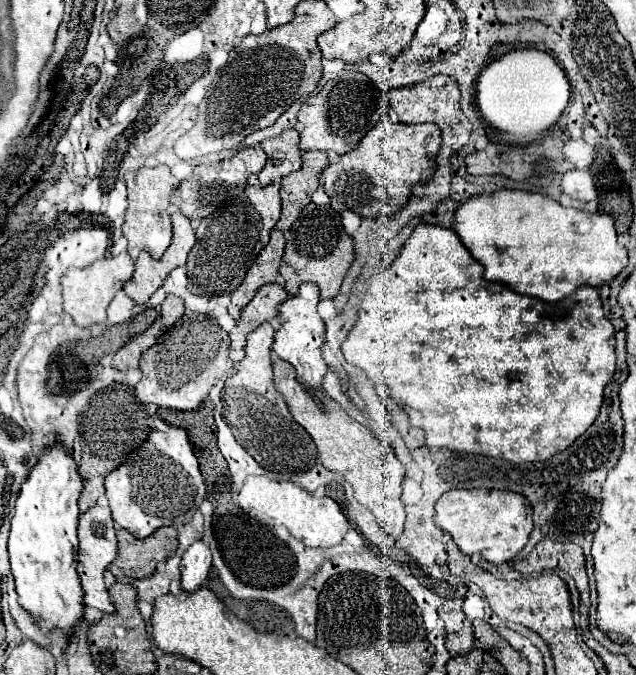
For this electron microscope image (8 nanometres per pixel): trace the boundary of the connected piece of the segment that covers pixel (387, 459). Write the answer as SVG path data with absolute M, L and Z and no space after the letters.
M284 360L274 362L276 390L286 398L294 420L300 426L304 426L306 432L312 436L312 440L318 448L318 458L322 460L324 468L330 472L342 474L352 484L354 498L358 500L358 504L372 510L378 526L390 536L390 532L394 532L394 522L406 522L404 504L400 500L404 466L396 458L390 444L384 444L376 436L372 436L372 432L366 426L362 426L354 418L350 418L346 414L346 410L342 406L338 406L332 398L330 400L326 398L324 400L326 410L320 410L320 406L314 402L314 398L310 394L306 394L306 388L296 380L294 372L296 372L294 366L290 366L288 362L284 362Z

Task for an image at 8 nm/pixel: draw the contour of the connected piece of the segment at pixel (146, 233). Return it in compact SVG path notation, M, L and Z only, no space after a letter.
M148 166L126 172L126 186L130 188L130 206L122 232L128 238L130 248L146 250L153 258L160 258L166 252L172 240L172 222L166 208L170 206L170 194L174 188L178 188L178 184L180 180L176 180L170 172L152 172L152 168Z

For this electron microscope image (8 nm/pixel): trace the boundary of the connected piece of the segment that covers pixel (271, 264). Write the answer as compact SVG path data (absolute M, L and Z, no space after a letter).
M278 230L270 232L270 244L266 244L266 248L260 252L258 260L254 262L254 266L248 270L246 280L242 280L242 292L236 292L236 296L230 296L230 304L238 310L242 310L256 294L256 290L264 284L276 282L278 276L278 268L284 256L284 234Z

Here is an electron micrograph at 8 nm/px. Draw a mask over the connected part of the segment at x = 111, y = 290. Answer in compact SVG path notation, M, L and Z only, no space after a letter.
M122 252L120 256L106 256L102 260L96 260L88 268L76 268L76 270L72 270L70 274L66 274L62 278L64 310L82 328L88 328L92 324L104 324L106 322L106 308L108 308L110 300L132 278L132 274L134 274L134 262L128 256L128 252Z

